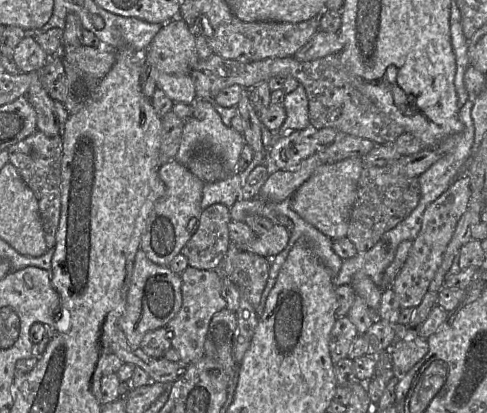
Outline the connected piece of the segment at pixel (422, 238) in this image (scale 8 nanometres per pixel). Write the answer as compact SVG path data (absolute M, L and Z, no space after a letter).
M461 175L425 210L418 236L413 241L406 262L391 285L398 298L400 309L409 307L416 309L422 302L437 269L442 263L444 252L460 218L469 209L470 197L470 176Z

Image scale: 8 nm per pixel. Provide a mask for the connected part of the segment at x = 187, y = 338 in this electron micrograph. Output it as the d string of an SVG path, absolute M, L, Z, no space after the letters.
M191 266L180 275L182 305L176 316L165 326L171 331L171 345L178 351L180 361L191 364L204 356L204 343L209 323L214 314L227 305L222 296L223 278L215 270L201 270Z

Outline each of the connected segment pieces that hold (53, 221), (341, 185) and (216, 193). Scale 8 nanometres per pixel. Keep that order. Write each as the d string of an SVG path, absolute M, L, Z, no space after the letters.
M36 130L33 134L10 146L9 162L18 170L23 181L34 192L39 203L47 250L56 243L56 232L61 213L61 164L63 155L62 137L50 137Z
M362 157L323 163L295 191L292 196L292 209L332 240L346 237L351 210L356 200L358 181L363 169Z
M254 152L253 160L244 171L233 173L220 181L204 183L201 208L204 210L209 206L218 203L231 208L236 201L243 200L241 196L242 187L247 177L256 166L263 164L264 162L264 155L256 154Z

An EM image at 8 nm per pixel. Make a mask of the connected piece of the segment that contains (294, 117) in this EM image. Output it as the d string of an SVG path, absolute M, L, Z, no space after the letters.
M302 84L285 95L282 105L286 119L277 131L272 131L272 145L279 137L295 130L310 130L308 98Z

